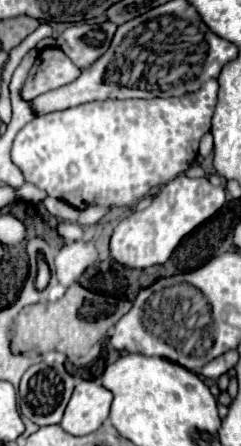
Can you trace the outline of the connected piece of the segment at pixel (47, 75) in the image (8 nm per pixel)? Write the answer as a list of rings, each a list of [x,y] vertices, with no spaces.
[[[46,48],[38,54],[38,62],[32,66],[24,84],[24,98],[36,98],[56,86],[68,84],[80,76],[80,68],[60,48]]]

